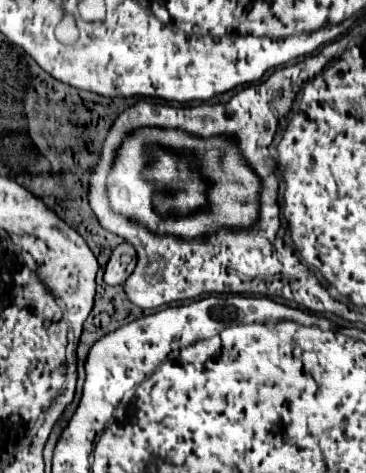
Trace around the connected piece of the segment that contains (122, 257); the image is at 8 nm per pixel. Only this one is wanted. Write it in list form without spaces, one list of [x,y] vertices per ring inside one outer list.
[[[120,244],[110,260],[108,260],[108,266],[106,266],[106,272],[104,272],[104,282],[108,286],[118,286],[118,284],[124,284],[128,280],[128,276],[132,274],[136,266],[136,252],[130,244]]]

